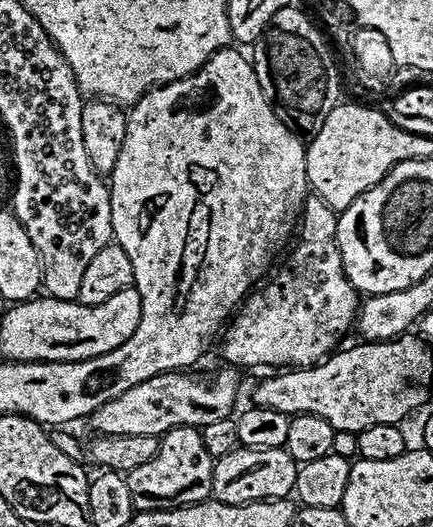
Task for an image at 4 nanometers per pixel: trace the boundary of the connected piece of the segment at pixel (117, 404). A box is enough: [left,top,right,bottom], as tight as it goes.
[88,368,238,436]

